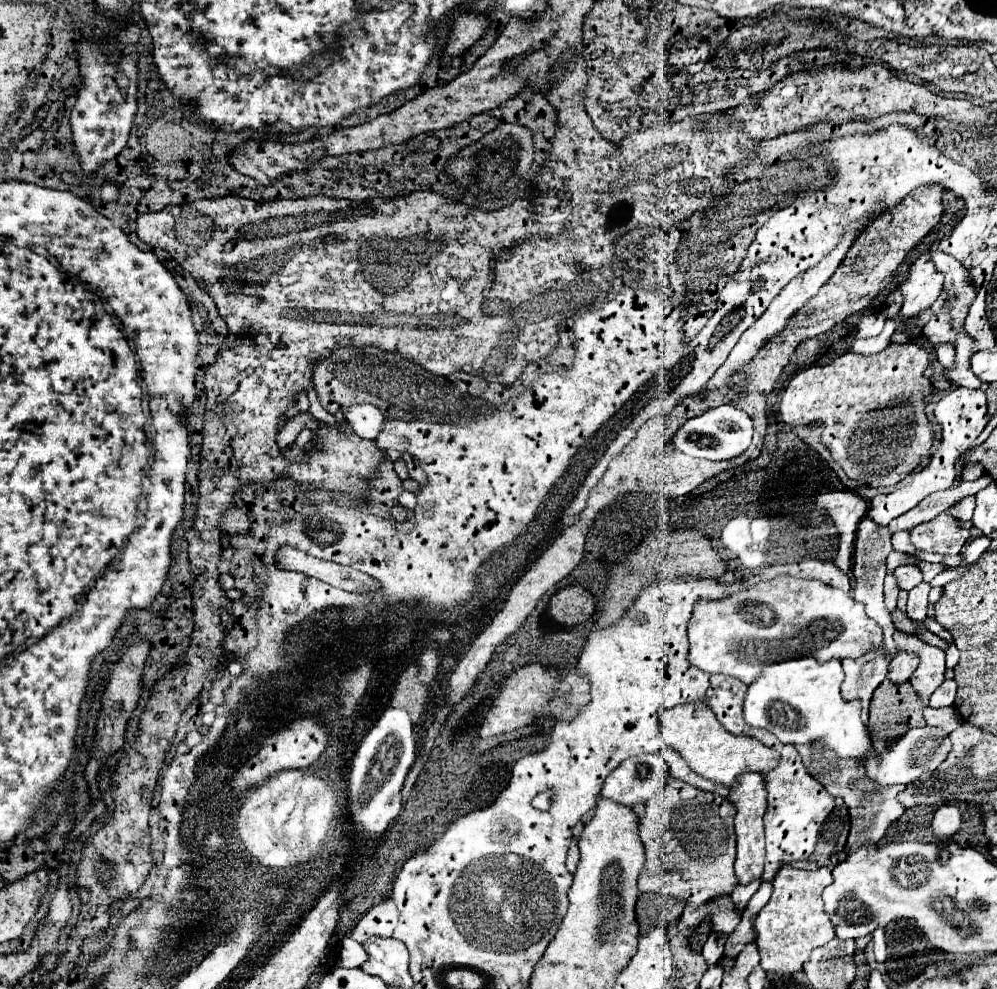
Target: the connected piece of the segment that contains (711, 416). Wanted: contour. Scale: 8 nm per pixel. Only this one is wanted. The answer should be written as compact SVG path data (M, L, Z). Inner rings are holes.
M726 404L726 406L718 406L718 408L712 408L712 410L706 410L702 416L686 420L682 424L682 428L676 432L672 442L680 452L684 452L688 456L694 456L694 458L730 460L730 458L740 456L750 446L750 440L752 440L752 420L742 410ZM704 436L714 438L714 444L712 446L704 446L704 442L700 440Z

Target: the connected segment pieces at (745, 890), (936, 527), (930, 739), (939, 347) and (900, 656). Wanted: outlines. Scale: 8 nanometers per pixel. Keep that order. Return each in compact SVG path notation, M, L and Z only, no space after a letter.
M762 879L752 880L746 886L738 885L731 893L730 897L738 911L742 911L751 897L756 893L762 883Z
M948 510L938 514L938 518L914 526L910 530L910 544L920 552L934 552L954 556L968 542L970 530L958 524L958 518Z
M794 658L764 668L760 678L748 686L744 700L744 718L754 728L772 732L782 744L812 744L824 742L840 758L854 758L862 764L866 776L880 786L912 784L918 774L936 770L950 754L952 744L948 734L936 726L910 728L906 734L890 740L882 752L876 750L874 732L866 728L860 718L860 700L844 700L838 682L844 672L840 660L828 660L824 664L814 658Z
M936 344L934 346L934 352L940 360L940 364L944 368L950 368L954 364L954 350L952 350L952 344Z
M898 652L898 654L890 660L890 678L892 678L892 682L896 682L896 684L906 682L916 666L918 666L918 658L916 658L914 654Z

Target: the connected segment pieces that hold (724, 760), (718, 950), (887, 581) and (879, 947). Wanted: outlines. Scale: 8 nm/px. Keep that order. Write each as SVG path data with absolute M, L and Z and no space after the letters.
M686 704L664 710L660 714L660 730L664 742L672 746L696 774L726 788L732 788L738 782L738 776L746 770L766 776L780 762L780 754L776 750L766 748L754 738L732 736L726 732L724 726L714 718L712 710L708 710L704 704Z
M712 932L703 946L702 954L710 966L716 964L717 960L721 960L724 956L723 944L725 943L726 935L723 939L720 938L721 935L721 933Z
M888 572L886 578L884 578L884 598L886 598L886 608L888 608L888 612L892 612L892 610L896 608L898 592L900 592L900 588L898 588L896 576L894 576L892 572Z
M877 928L876 932L872 933L872 941L875 959L878 962L885 962L888 958L885 930Z

